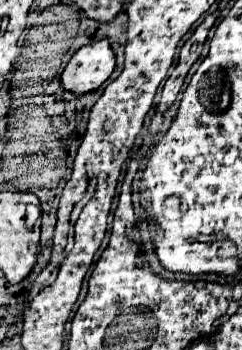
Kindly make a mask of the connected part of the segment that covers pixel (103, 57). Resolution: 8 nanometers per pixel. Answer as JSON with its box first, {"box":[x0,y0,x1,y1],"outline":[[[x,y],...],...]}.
{"box":[61,40,115,94],"outline":[[[99,40],[95,44],[79,48],[61,74],[61,84],[65,90],[75,94],[85,94],[97,90],[113,72],[115,54],[109,40]]]}

